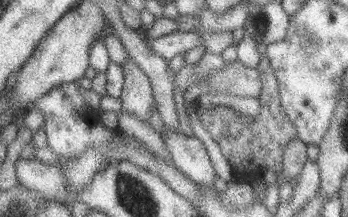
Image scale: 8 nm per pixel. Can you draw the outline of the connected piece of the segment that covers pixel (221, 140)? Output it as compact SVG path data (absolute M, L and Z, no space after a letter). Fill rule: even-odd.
M261 57L259 69L269 71L269 73L267 73L267 85L261 87L263 99L259 100L259 114L257 116L247 117L239 113L236 115L212 115L213 109L201 109L196 101L194 107L199 122L207 134L211 136L211 139L219 145L220 152L229 163L231 171L233 165L239 171L243 171L243 161L247 161L253 167L263 167L263 170L266 168L279 173L282 169L283 146L296 138L296 132L279 105L277 82L275 82L275 76L273 76L266 58Z

